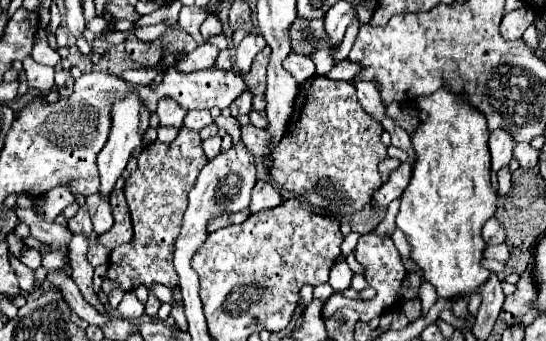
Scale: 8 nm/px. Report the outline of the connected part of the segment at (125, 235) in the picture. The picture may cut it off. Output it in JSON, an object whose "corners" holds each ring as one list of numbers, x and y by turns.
{"corners":[[115,188,113,194,109,196,109,202,111,202,115,224,113,224,113,228,109,232,97,236,97,242,103,244,105,248,113,250,113,248,117,248,121,244,127,244,133,238,133,226,131,226,131,218,129,218,129,212,127,212,123,190]]}

